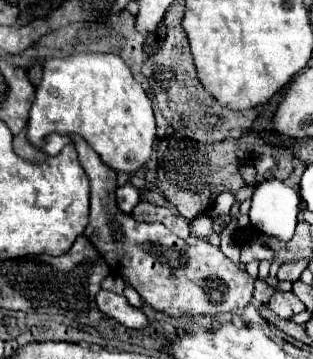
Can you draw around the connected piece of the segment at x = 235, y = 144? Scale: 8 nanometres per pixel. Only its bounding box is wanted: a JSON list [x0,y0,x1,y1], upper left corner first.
[158,134,294,220]

